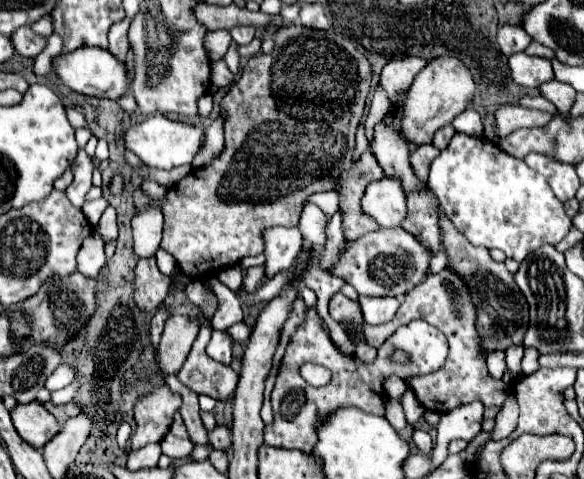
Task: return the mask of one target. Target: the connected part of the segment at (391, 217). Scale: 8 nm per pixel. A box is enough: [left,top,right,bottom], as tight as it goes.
[361,176,407,228]

